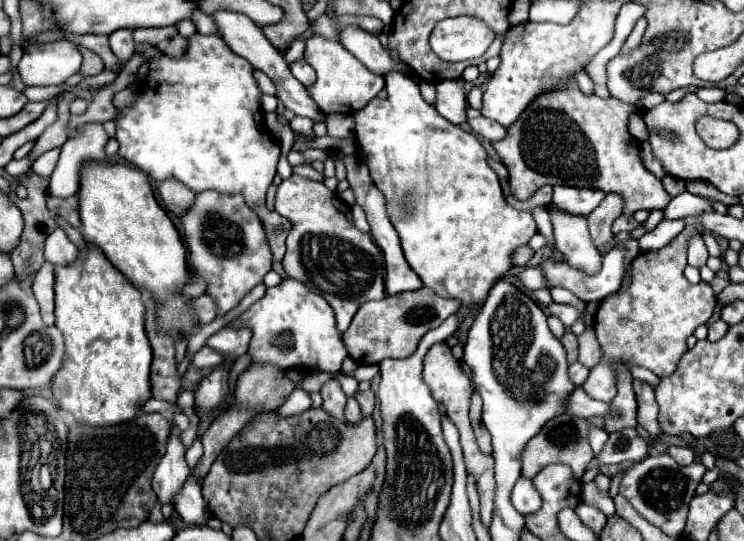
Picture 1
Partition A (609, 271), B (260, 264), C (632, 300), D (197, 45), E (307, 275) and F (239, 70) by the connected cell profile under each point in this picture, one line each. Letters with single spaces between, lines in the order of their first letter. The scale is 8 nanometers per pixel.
A
B
C
D F
E

